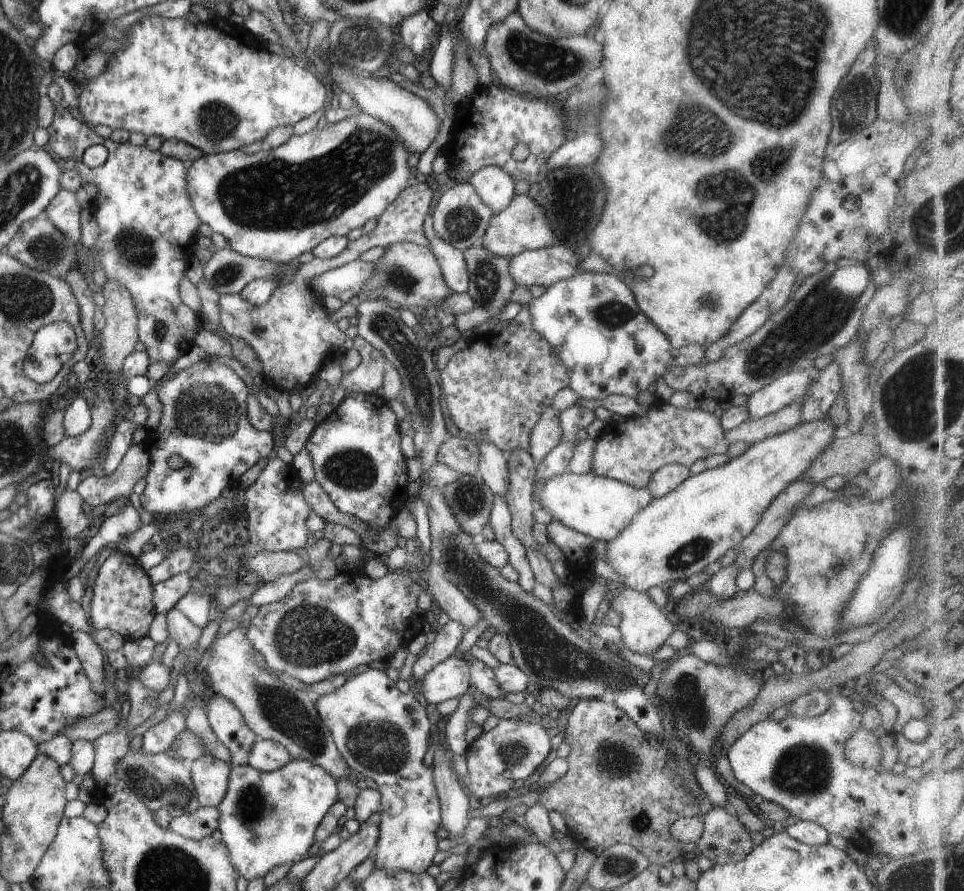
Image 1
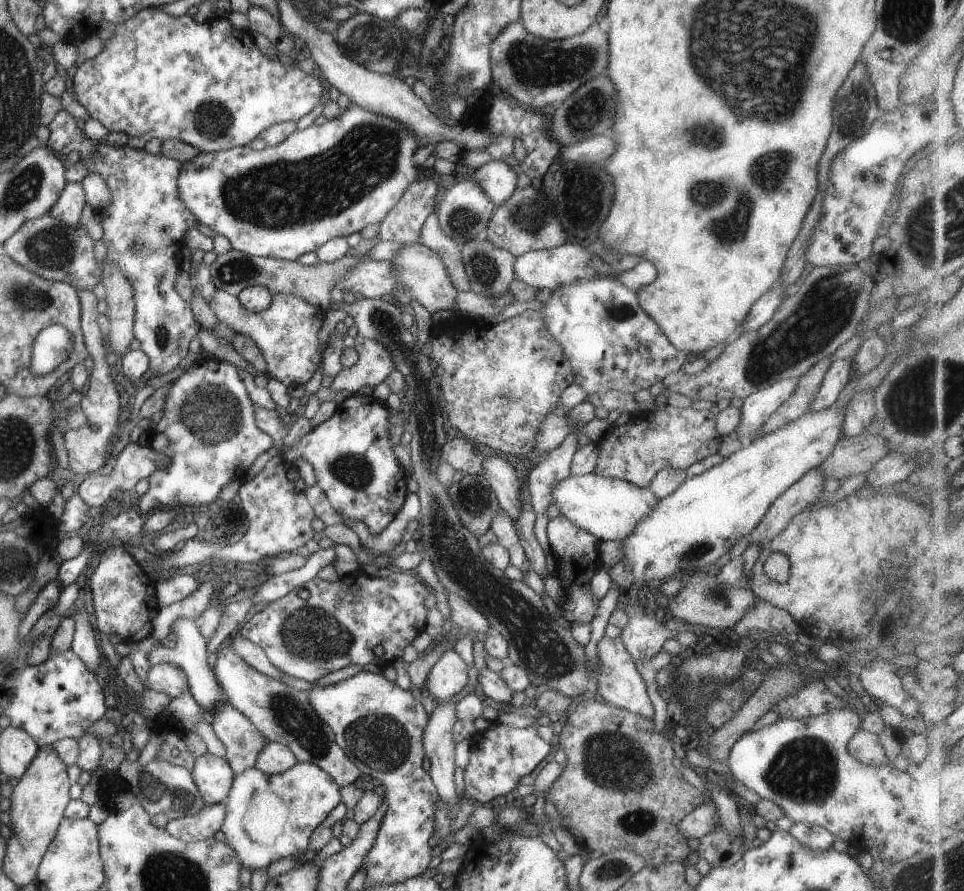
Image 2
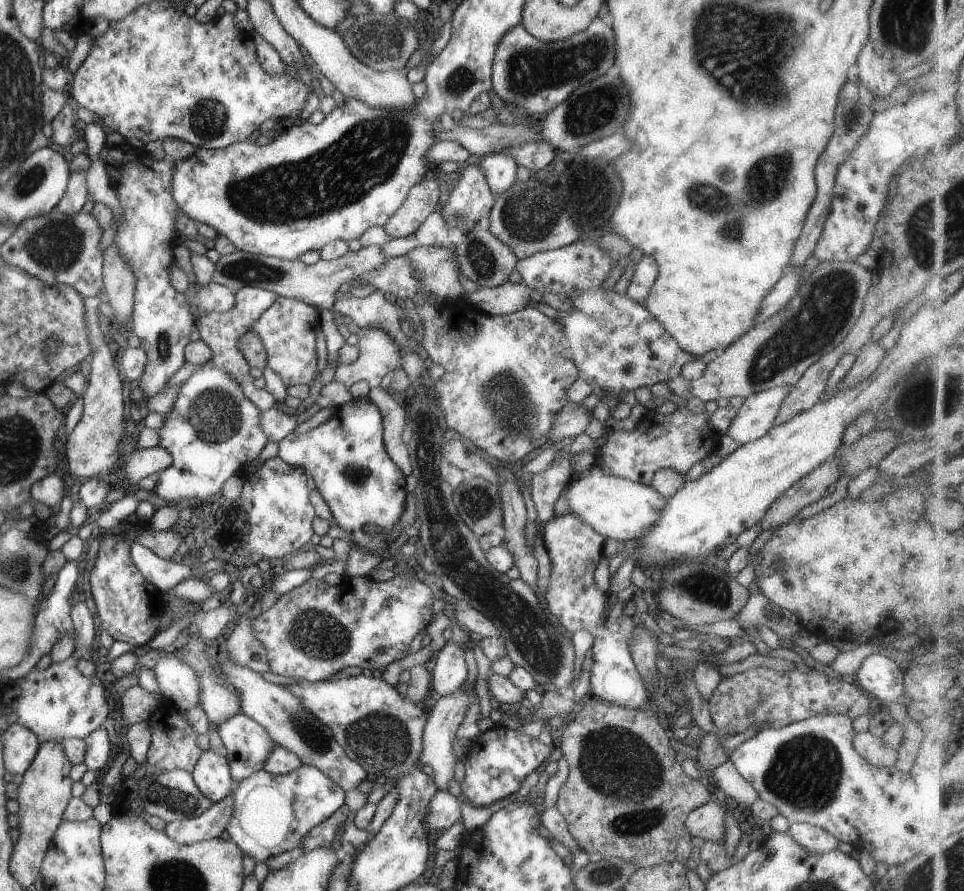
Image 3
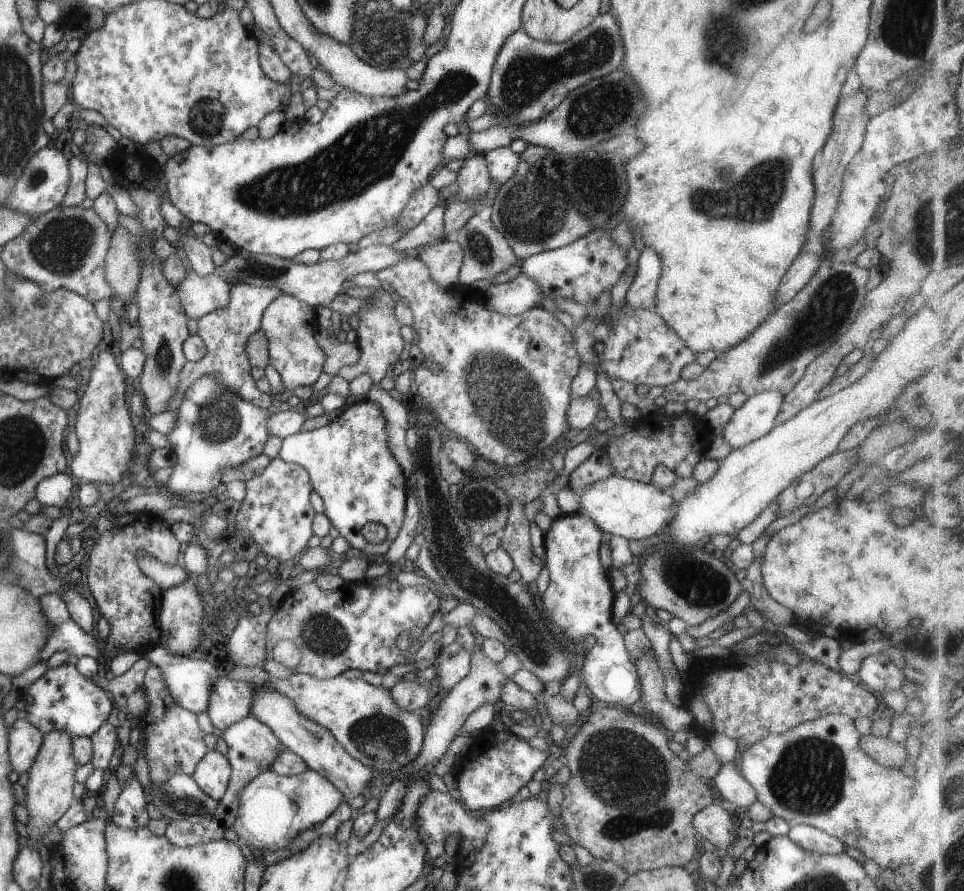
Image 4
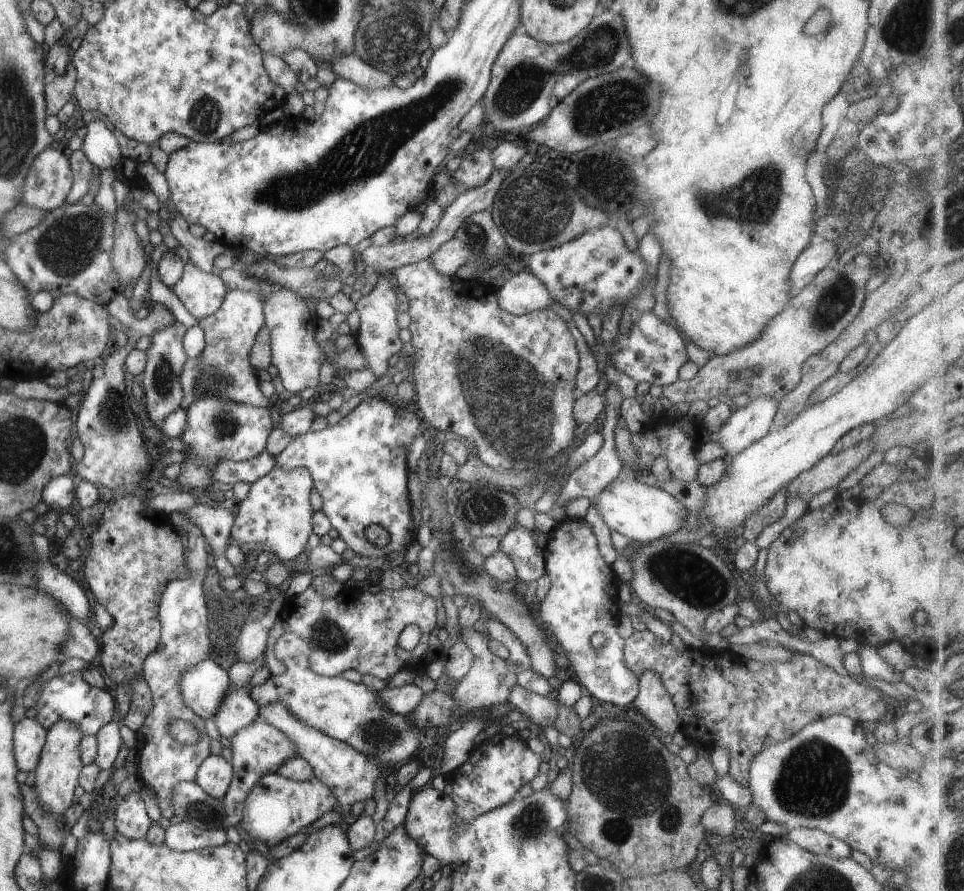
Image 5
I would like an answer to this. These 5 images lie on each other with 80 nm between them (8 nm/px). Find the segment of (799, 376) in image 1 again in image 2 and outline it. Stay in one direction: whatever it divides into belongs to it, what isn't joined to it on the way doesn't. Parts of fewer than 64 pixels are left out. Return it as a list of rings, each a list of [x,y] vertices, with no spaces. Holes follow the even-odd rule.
[[[785,379],[742,399],[740,422],[733,430],[735,438],[746,443],[759,437],[760,426],[787,400],[795,385],[795,379]]]

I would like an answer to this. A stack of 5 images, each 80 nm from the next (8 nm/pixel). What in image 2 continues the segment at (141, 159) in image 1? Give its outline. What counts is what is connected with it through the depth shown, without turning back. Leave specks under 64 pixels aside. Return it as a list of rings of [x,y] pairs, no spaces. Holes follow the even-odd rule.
[[[64,109],[58,110],[49,122],[47,128],[49,134],[44,142],[45,146],[56,154],[79,152],[80,159],[88,172],[97,172],[105,180],[107,188],[113,199],[111,205],[101,208],[103,220],[102,238],[107,244],[106,257],[110,263],[117,265],[125,278],[132,286],[134,298],[133,334],[139,342],[139,348],[148,358],[148,369],[155,376],[161,376],[173,370],[179,361],[187,354],[187,346],[191,338],[196,336],[201,329],[195,322],[189,302],[181,298],[174,289],[175,275],[180,268],[180,250],[185,246],[184,232],[198,225],[198,220],[185,208],[185,205],[177,196],[177,177],[180,163],[163,155],[152,155],[143,149],[131,149],[127,145],[110,146],[103,143],[92,143],[83,131],[75,125],[76,118],[72,117]]]

